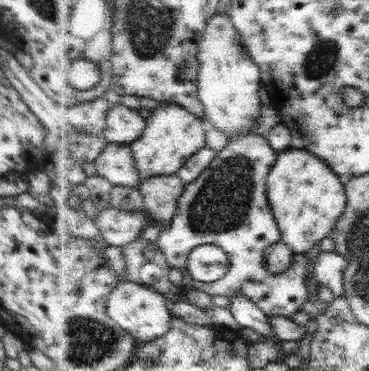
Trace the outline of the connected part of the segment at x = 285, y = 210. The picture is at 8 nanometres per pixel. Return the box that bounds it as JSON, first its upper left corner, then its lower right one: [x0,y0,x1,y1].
[268,146,348,254]

